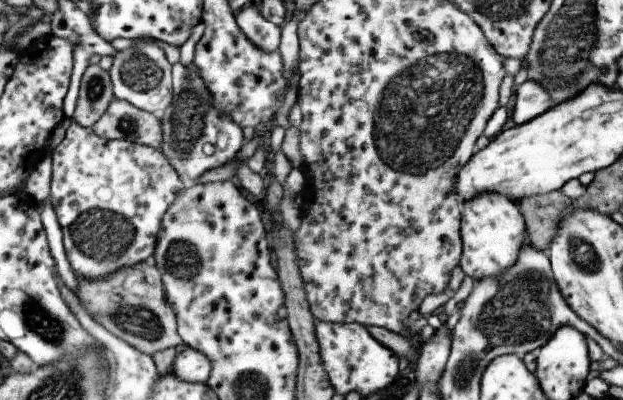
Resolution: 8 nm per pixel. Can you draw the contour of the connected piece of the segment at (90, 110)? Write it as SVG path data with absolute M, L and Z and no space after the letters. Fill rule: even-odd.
M86 65L79 80L79 89L73 113L71 114L81 127L91 128L91 126L102 116L108 103L114 98L111 91L111 82L108 71L101 70L98 65Z

